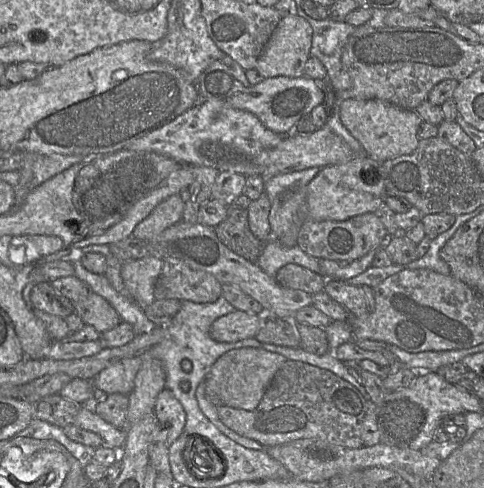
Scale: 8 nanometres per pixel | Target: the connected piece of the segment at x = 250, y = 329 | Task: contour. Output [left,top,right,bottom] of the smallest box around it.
[209,310,262,342]

